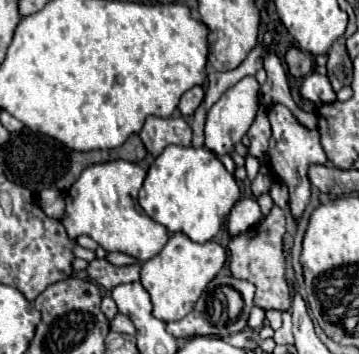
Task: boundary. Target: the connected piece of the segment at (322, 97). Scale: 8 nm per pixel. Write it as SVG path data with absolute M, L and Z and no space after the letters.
M309 74L301 86L301 96L311 100L315 106L327 104L327 102L335 102L335 92L331 88L331 82L325 74Z

